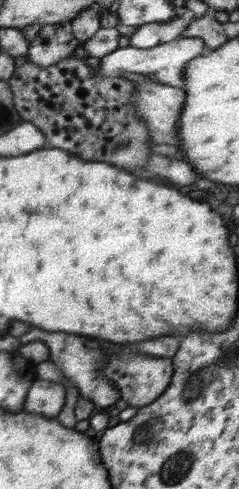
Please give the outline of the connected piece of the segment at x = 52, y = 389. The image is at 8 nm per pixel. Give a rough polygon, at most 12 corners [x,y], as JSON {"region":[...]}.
{"region":[[37,378],[23,411],[56,419],[64,385]]}

